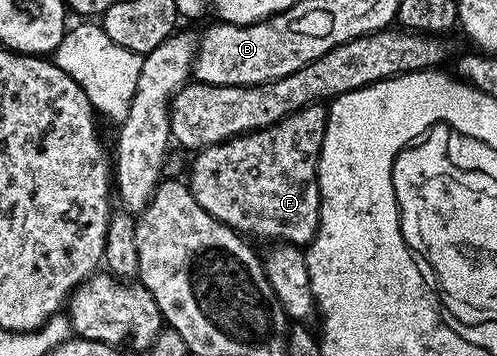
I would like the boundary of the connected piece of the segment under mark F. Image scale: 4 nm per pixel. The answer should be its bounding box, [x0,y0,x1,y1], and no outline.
[186,104,328,246]

